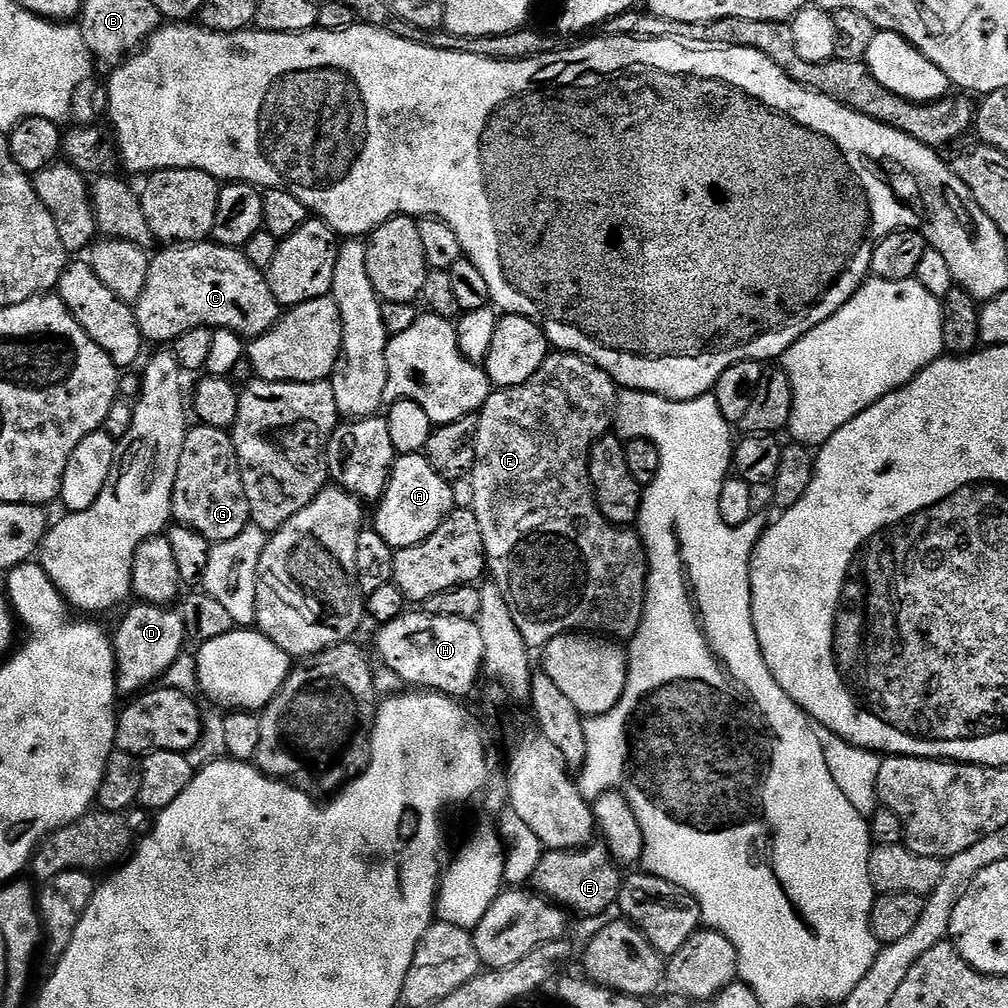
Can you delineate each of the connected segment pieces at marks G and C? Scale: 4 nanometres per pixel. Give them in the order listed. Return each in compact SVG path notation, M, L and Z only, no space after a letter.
M197 423L189 427L172 491L172 520L177 525L192 528L208 541L219 542L238 538L238 534L250 527L251 518L240 460L231 435L209 424Z
M212 243L164 246L157 256L151 257L145 289L134 304L136 320L145 341L175 342L188 331L205 326L247 334L252 328L252 316L256 320L263 318L264 307L270 304L269 293L261 290L251 296L243 292L245 265L231 260L230 249Z

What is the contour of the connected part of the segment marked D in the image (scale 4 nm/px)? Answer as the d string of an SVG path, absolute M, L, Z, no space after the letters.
M136 602L136 605L121 618L120 625L112 636L112 651L116 653L116 687L121 693L123 691L132 692L131 694L143 693L149 686L155 685L152 683L159 676L160 679L167 677L170 666L174 666L174 662L185 651L184 640L189 639L188 631L184 625L183 615L174 609L172 606Z

